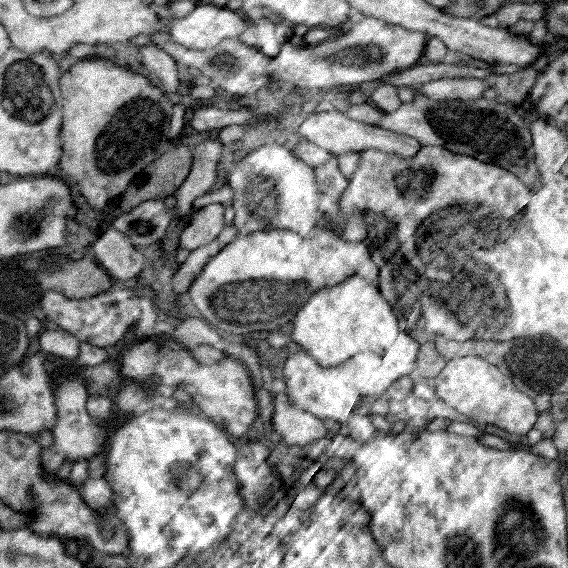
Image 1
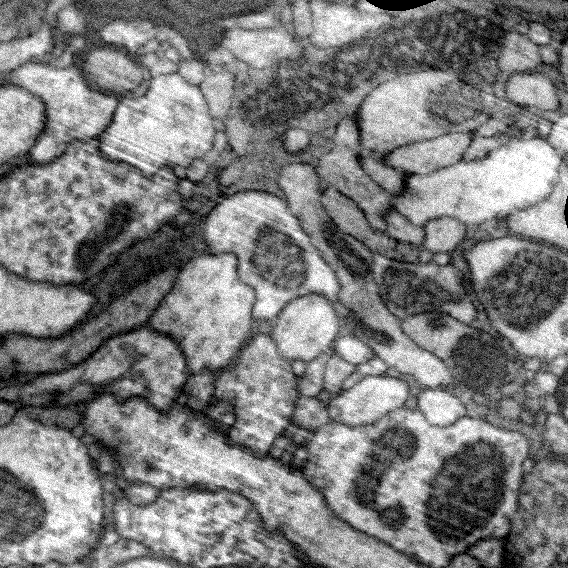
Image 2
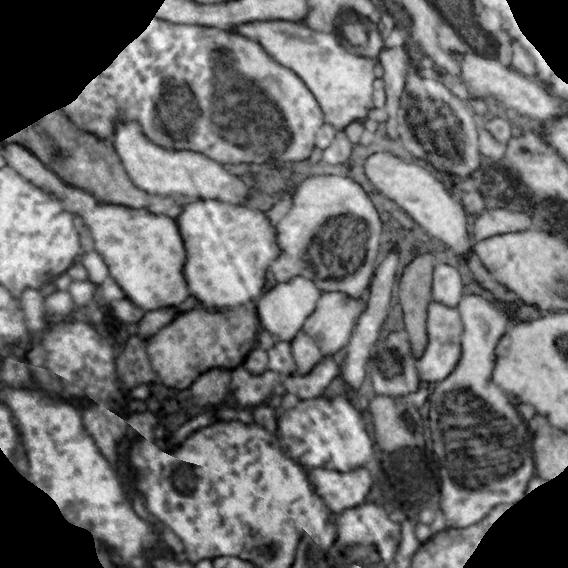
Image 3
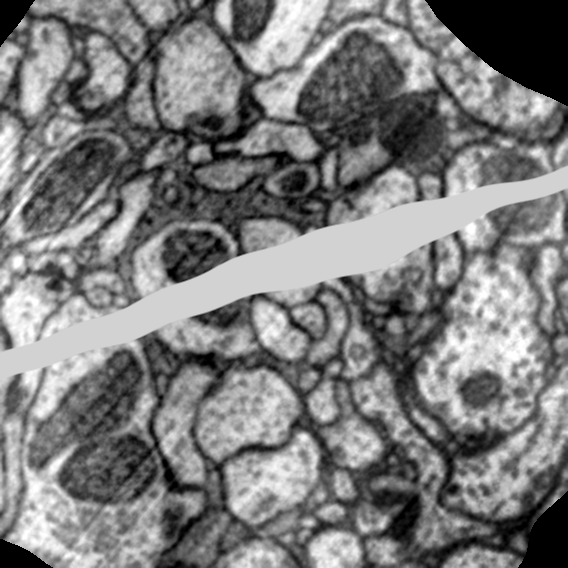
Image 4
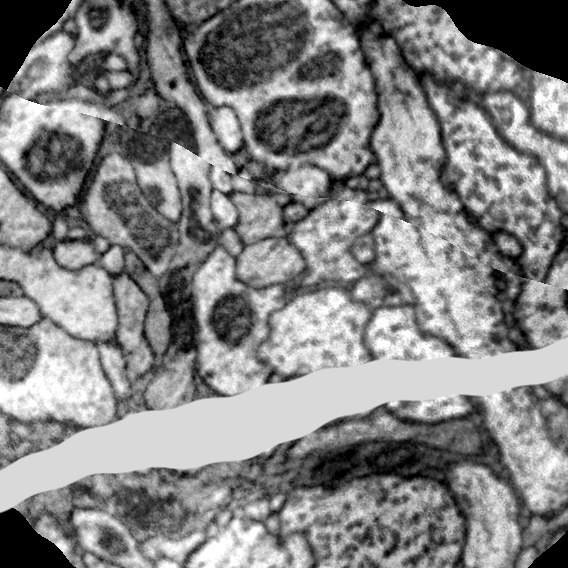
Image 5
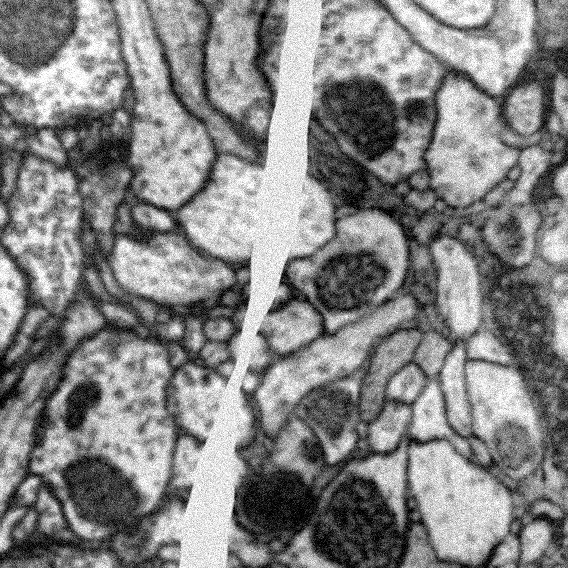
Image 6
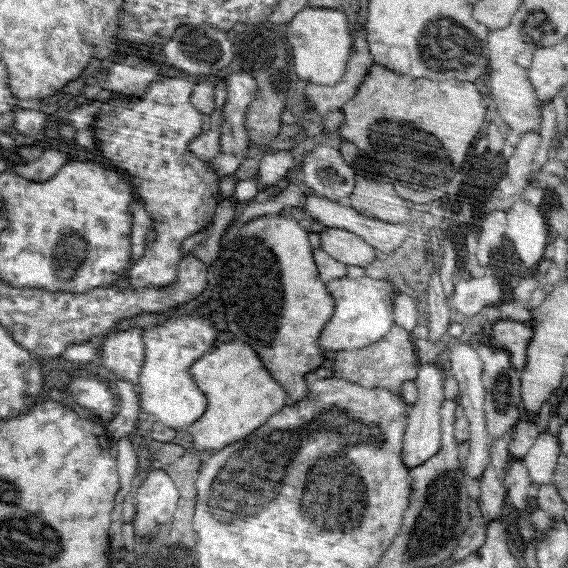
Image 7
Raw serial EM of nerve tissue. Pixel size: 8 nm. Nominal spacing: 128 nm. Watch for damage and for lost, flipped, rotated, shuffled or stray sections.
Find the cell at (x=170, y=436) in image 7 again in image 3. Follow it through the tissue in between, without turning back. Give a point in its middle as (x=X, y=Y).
(x=123, y=310)

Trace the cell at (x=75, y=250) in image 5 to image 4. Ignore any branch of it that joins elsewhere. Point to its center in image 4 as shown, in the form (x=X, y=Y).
(x=263, y=138)

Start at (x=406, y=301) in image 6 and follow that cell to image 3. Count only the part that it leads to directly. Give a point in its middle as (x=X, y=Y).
(x=363, y=336)

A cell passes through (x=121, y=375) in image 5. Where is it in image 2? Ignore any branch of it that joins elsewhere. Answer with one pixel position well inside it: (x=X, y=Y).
(x=392, y=182)

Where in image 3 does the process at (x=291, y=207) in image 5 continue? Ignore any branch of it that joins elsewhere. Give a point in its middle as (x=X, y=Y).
(x=279, y=356)

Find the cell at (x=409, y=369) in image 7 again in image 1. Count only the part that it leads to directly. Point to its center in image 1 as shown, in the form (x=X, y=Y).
(x=332, y=185)

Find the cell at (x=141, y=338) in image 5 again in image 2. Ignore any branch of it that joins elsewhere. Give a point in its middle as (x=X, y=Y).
(x=340, y=168)

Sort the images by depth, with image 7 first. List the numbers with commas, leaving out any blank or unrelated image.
7, 1, 4, 3, 6, 2, 5

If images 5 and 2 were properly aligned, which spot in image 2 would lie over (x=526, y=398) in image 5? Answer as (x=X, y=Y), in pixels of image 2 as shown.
(x=39, y=412)

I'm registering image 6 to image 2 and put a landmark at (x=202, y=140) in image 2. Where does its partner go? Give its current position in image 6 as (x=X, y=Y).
(x=458, y=197)

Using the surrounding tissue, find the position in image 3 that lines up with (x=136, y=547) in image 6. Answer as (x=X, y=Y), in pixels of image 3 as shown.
(x=333, y=564)

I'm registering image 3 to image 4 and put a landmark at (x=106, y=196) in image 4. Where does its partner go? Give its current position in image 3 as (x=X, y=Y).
(x=420, y=166)

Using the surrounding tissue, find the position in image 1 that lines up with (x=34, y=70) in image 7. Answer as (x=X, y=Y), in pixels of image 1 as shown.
(x=16, y=507)

